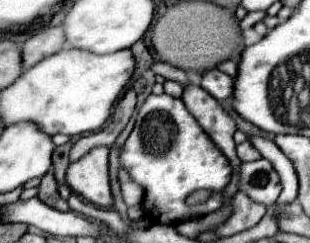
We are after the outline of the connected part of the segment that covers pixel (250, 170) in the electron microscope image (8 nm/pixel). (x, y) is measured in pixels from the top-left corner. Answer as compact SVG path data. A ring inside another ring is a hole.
M264 158L242 162L238 170L238 190L246 192L254 202L274 206L280 196L280 178Z

